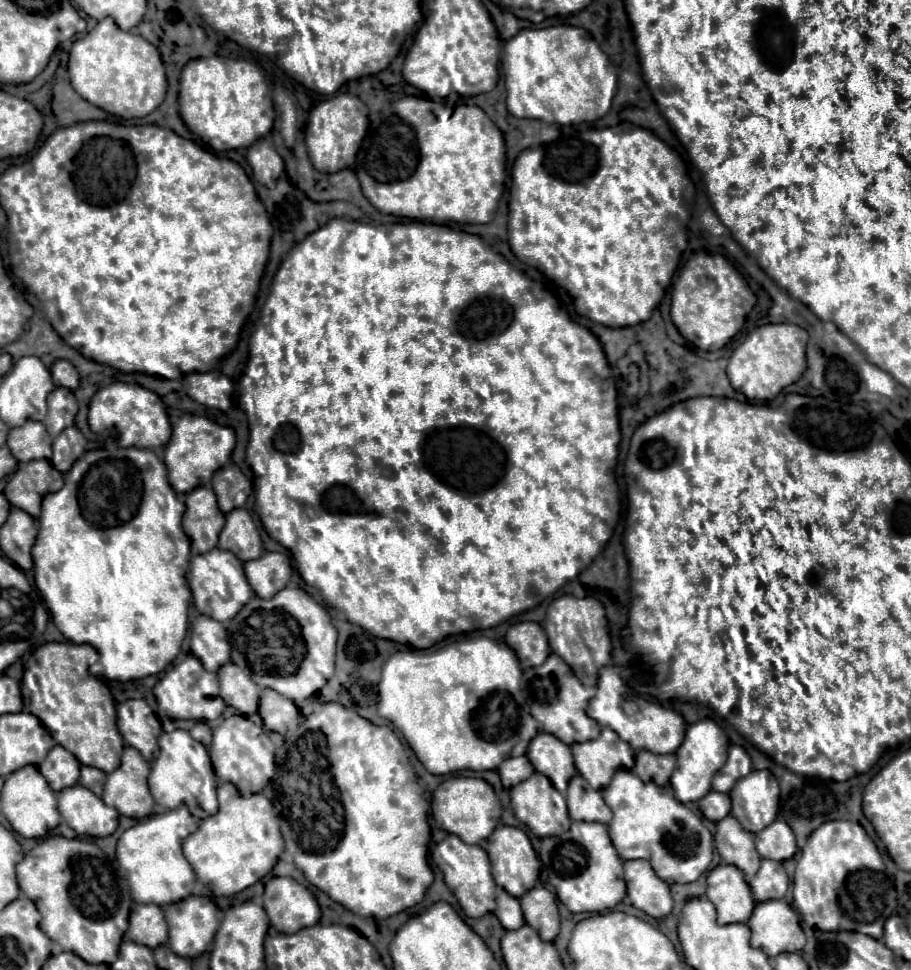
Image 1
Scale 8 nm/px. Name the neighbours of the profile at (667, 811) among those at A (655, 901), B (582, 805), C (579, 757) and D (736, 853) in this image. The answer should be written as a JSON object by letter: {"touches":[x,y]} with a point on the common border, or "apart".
{"A":{"touches":[651,867]},"B":{"touches":[608,806]},"C":{"touches":[611,780]},"D":{"touches":[714,841]}}

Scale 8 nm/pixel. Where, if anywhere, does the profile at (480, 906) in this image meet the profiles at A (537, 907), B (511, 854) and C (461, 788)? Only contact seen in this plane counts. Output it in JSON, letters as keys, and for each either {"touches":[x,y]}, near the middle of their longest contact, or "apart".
{"A":"apart","B":{"touches":[490,866]},"C":{"touches":[463,840]}}

